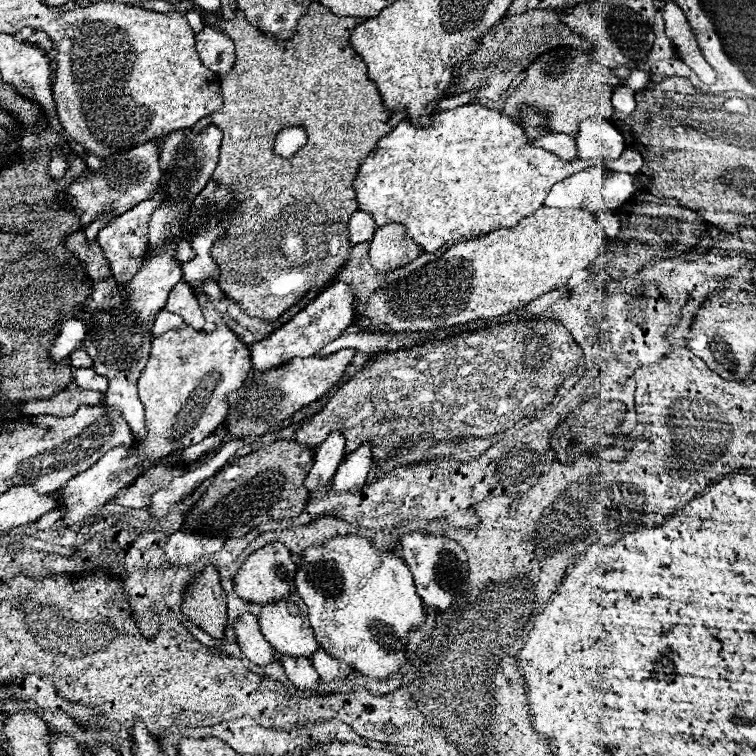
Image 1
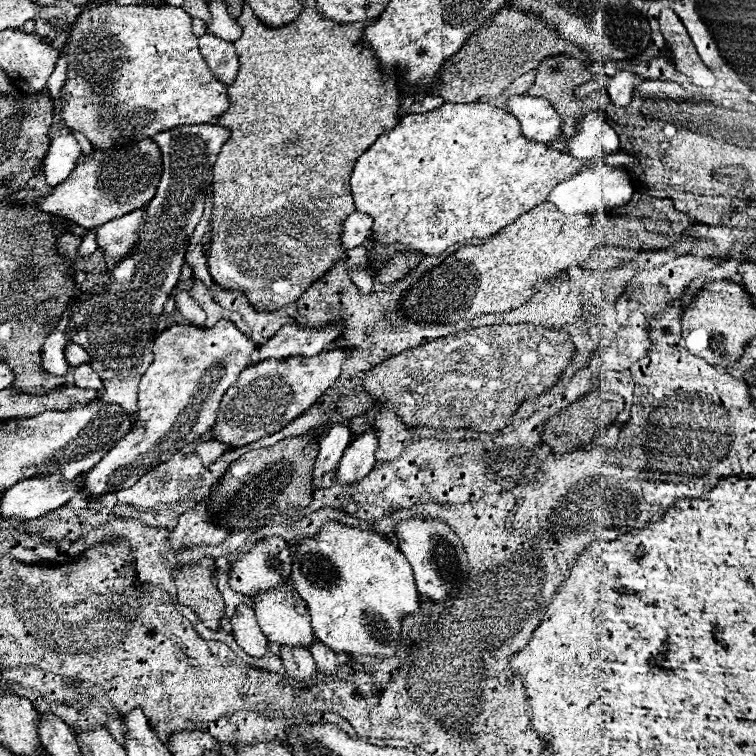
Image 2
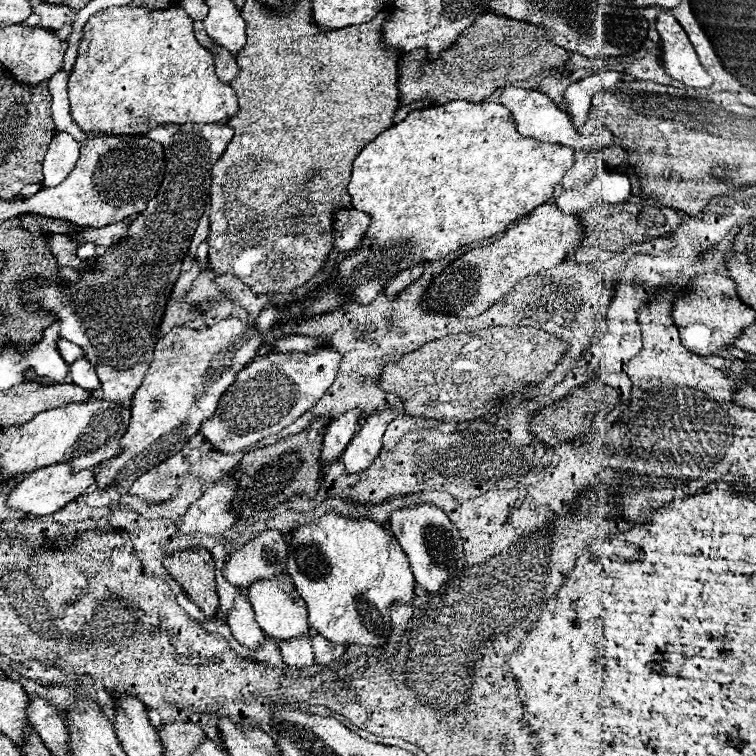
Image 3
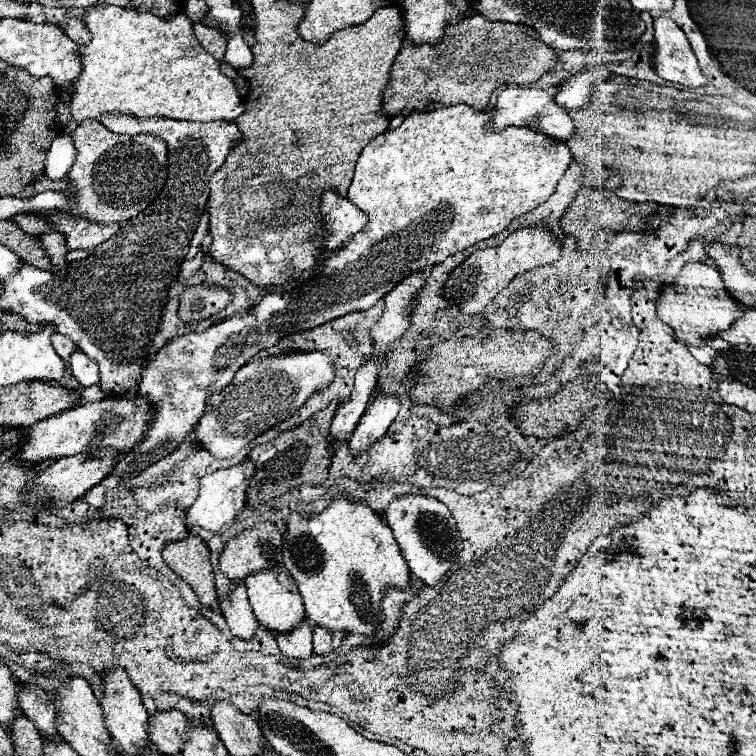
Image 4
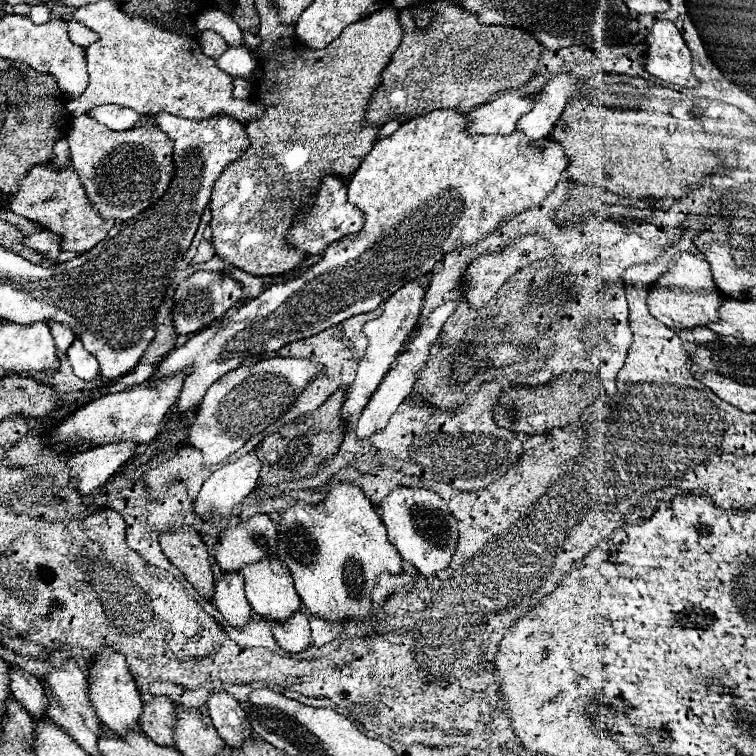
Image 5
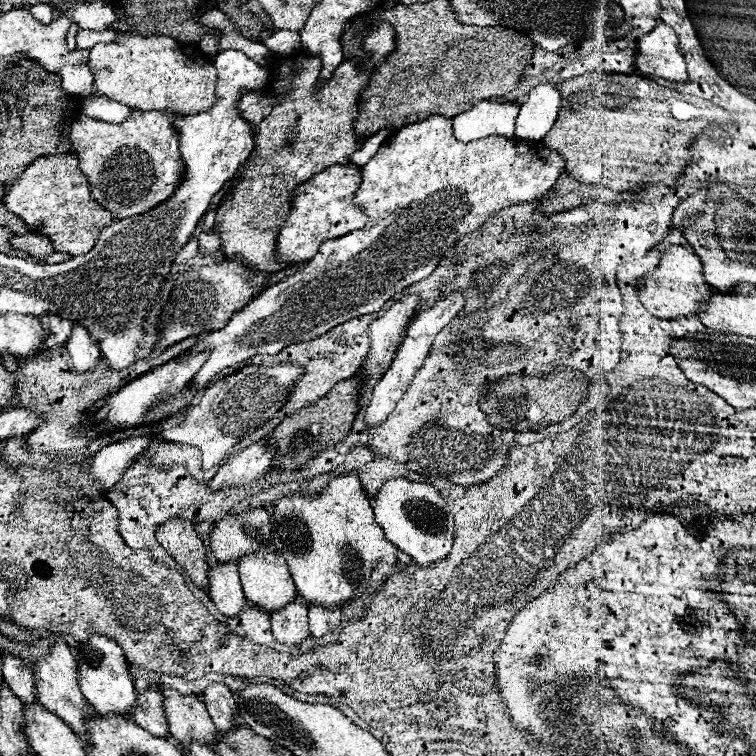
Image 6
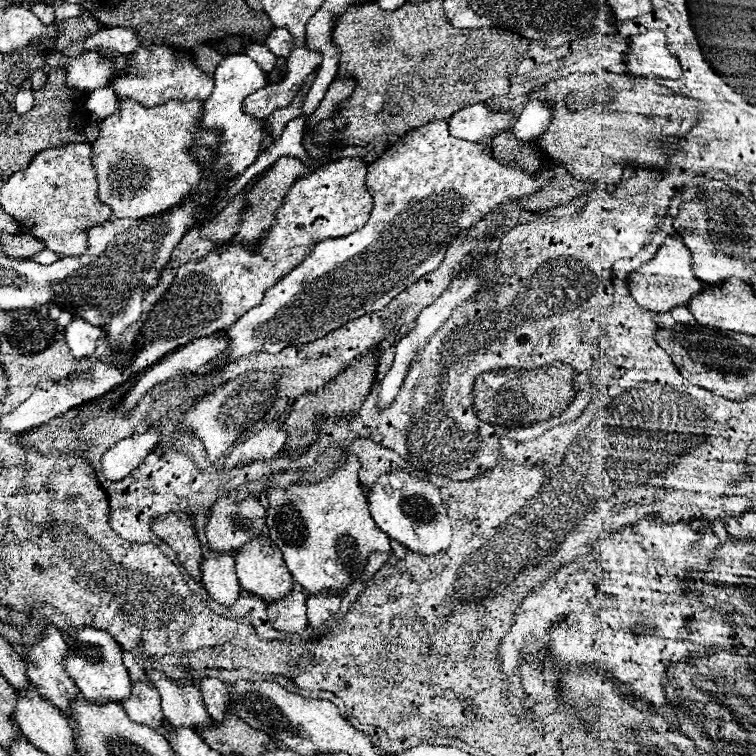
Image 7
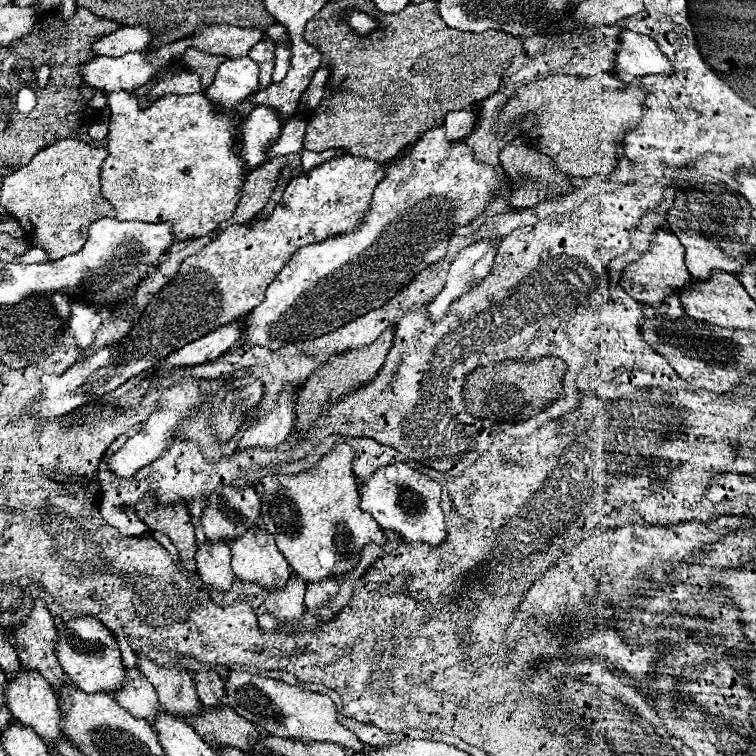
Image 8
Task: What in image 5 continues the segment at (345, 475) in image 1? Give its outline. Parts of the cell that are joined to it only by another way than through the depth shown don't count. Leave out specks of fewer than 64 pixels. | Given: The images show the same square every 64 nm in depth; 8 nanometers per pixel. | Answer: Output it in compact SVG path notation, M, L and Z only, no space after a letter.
M450 300L450 302L442 304L442 306L438 306L434 312L430 312L428 320L416 328L416 334L414 334L412 340L402 348L402 352L398 354L398 358L396 358L396 362L392 364L390 372L384 376L384 380L380 382L380 386L374 390L368 406L364 408L364 412L362 412L362 416L360 416L358 424L356 424L356 436L358 436L360 440L362 440L362 438L368 438L368 436L372 436L374 432L378 432L380 428L384 428L384 424L388 424L390 416L398 410L398 404L410 394L412 384L414 384L414 380L416 380L416 374L418 374L418 372L426 366L426 362L428 362L428 354L430 354L430 348L432 348L434 340L438 338L442 326L444 326L446 320L454 314L456 308L458 308L458 302Z

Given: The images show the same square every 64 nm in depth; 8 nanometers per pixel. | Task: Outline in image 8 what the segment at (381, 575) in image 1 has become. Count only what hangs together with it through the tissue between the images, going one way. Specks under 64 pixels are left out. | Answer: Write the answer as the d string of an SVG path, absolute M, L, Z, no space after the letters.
M338 442L322 460L306 472L284 476L266 474L256 486L260 492L260 516L294 574L306 582L340 576L356 568L366 544L384 544L382 528L358 506L358 480L352 472L352 450Z

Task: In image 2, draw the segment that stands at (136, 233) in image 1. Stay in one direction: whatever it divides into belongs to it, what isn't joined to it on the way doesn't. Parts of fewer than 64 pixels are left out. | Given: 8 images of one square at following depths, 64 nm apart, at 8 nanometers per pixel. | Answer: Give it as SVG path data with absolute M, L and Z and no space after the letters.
M144 208L142 210L134 210L124 218L116 218L106 222L104 226L96 228L96 238L98 238L98 246L110 252L112 260L120 260L122 256L126 256L132 248L132 244L136 244L136 232L140 226L140 220L144 218Z

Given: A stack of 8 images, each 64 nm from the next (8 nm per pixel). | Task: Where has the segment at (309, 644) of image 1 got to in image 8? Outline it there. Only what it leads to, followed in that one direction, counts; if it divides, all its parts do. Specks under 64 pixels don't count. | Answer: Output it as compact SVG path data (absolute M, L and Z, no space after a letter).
M252 526L240 538L232 540L228 546L232 550L232 570L234 570L236 578L240 578L244 582L258 582L266 590L268 588L280 588L288 580L290 566L286 562L286 558L278 550L274 536L266 530L262 530L260 526Z

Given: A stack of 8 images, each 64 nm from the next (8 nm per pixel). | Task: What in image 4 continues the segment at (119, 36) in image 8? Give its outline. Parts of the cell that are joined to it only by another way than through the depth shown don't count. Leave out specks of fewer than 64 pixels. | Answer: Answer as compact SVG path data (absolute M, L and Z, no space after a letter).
M70 18L70 20L68 20L66 34L68 34L68 38L70 38L72 42L76 42L76 44L80 44L80 46L88 44L90 38L92 38L90 30L86 28L86 24L84 24L80 18Z

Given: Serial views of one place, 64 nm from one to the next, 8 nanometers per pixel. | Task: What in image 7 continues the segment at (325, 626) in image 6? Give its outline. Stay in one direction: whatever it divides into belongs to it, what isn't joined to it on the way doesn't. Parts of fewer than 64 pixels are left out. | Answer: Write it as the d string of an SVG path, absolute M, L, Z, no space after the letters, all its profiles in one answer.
M318 592L318 594L308 594L306 608L308 608L308 622L314 628L324 628L330 624L332 614L338 612L340 606L340 596L332 592Z

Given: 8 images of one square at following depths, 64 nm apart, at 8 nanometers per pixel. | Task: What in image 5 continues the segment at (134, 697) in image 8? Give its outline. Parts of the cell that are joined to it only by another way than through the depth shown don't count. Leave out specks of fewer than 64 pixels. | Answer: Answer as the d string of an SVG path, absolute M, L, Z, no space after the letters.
M154 696L142 704L140 728L158 744L174 746L174 708L166 696Z

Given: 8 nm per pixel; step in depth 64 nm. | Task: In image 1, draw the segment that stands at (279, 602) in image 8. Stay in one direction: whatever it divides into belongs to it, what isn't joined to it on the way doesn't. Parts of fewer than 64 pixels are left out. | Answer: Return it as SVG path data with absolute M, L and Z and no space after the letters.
M282 656L280 658L286 676L300 688L300 690L312 690L318 684L318 674L312 666L312 660L308 658L292 658L292 656Z

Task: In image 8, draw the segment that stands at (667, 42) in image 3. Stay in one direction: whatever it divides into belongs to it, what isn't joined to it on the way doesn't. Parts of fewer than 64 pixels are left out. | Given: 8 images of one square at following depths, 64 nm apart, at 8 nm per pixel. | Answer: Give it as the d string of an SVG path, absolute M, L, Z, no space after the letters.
M630 30L620 32L614 76L626 84L648 74L672 74L672 64L660 52L650 36L638 36Z

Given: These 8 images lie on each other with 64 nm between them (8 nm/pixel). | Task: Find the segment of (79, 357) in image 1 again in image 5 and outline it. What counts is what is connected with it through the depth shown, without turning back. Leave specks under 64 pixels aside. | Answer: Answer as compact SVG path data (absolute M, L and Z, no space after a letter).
M48 320L46 324L50 326L50 332L54 336L54 342L56 342L58 352L60 354L66 354L66 350L74 342L74 332L70 330L70 326L64 326L64 324L58 324L58 322L52 322L52 320Z

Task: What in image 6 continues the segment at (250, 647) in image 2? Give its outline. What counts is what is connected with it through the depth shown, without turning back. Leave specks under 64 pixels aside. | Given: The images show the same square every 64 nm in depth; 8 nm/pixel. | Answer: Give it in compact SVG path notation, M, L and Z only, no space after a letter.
M216 562L208 568L208 594L218 606L218 610L226 616L234 616L246 604L238 568L230 562Z

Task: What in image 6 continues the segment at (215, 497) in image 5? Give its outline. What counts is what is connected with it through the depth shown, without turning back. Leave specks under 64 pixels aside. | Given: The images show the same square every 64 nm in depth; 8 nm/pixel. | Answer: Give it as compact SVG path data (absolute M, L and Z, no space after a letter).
M264 436L262 440L254 442L252 446L230 456L220 466L216 476L210 480L212 492L228 488L228 486L238 486L238 484L246 486L250 480L254 480L266 472L266 468L270 466L274 456L276 456L276 444L270 444L270 436Z

